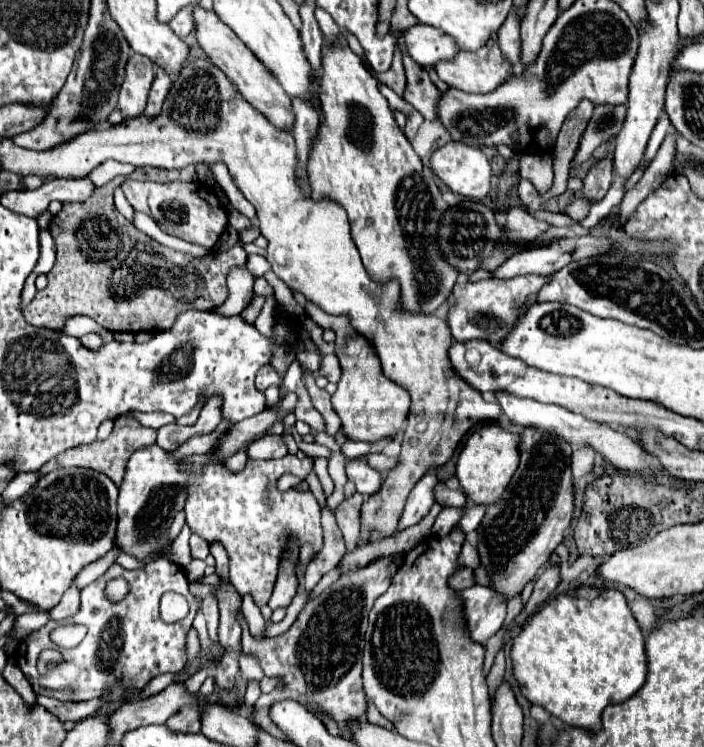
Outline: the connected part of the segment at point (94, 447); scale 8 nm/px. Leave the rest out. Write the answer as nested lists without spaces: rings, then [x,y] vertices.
[[[120,416],[114,420],[114,430],[112,434],[106,438],[106,440],[96,440],[88,446],[76,446],[72,450],[66,450],[64,454],[56,456],[52,460],[52,466],[54,468],[66,468],[66,466],[80,466],[80,468],[92,468],[96,472],[102,472],[106,474],[112,482],[120,484],[122,482],[122,476],[124,476],[124,468],[126,468],[126,462],[130,458],[130,454],[140,448],[140,446],[146,446],[146,444],[154,444],[156,442],[156,430],[154,428],[144,428],[138,420],[134,420],[132,416]]]

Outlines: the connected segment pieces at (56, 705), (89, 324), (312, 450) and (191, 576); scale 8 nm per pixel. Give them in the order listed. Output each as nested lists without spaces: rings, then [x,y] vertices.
[[[40,694],[40,696],[36,696],[36,702],[40,702],[44,708],[48,708],[52,714],[56,714],[62,722],[68,722],[68,720],[76,722],[76,720],[86,718],[94,710],[98,710],[104,702],[104,698],[98,697],[94,700],[86,700],[86,702],[62,702],[62,700]]]
[[[72,316],[72,318],[68,318],[68,320],[66,320],[66,324],[60,328],[60,332],[62,332],[62,334],[70,334],[70,336],[76,336],[76,338],[80,338],[80,336],[84,336],[84,334],[92,332],[92,330],[102,332],[106,342],[110,342],[110,340],[114,338],[110,332],[106,332],[106,330],[104,330],[104,328],[100,328],[92,318],[86,318],[86,316]]]
[[[295,427],[291,428],[290,430],[285,430],[284,432],[290,432],[290,434],[294,436],[294,439],[296,440],[299,450],[304,452],[307,456],[312,458],[324,457],[327,459],[331,457],[330,450],[325,446],[318,445],[316,443],[305,443],[304,441],[302,441],[302,437],[298,434]]]
[[[192,560],[184,570],[186,570],[186,576],[188,576],[188,580],[192,582],[192,580],[196,580],[196,578],[200,578],[200,576],[204,576],[204,568],[206,568],[206,564],[202,562],[202,560]]]

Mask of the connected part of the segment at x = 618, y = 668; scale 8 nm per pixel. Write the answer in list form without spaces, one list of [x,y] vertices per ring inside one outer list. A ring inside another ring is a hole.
[[[582,588],[574,594],[560,594],[556,600],[546,602],[514,638],[512,662],[520,690],[532,704],[546,708],[564,724],[582,730],[600,730],[604,708],[634,696],[648,676],[644,636],[620,590]]]

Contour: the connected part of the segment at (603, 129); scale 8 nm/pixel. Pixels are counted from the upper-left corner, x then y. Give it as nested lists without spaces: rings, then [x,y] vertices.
[[[600,104],[600,106],[594,106],[592,118],[588,120],[588,126],[586,126],[586,130],[580,138],[578,150],[576,150],[570,166],[580,166],[582,162],[586,162],[596,152],[596,148],[600,148],[602,144],[614,140],[616,134],[624,126],[626,112],[628,112],[626,104],[618,104],[618,106]]]

